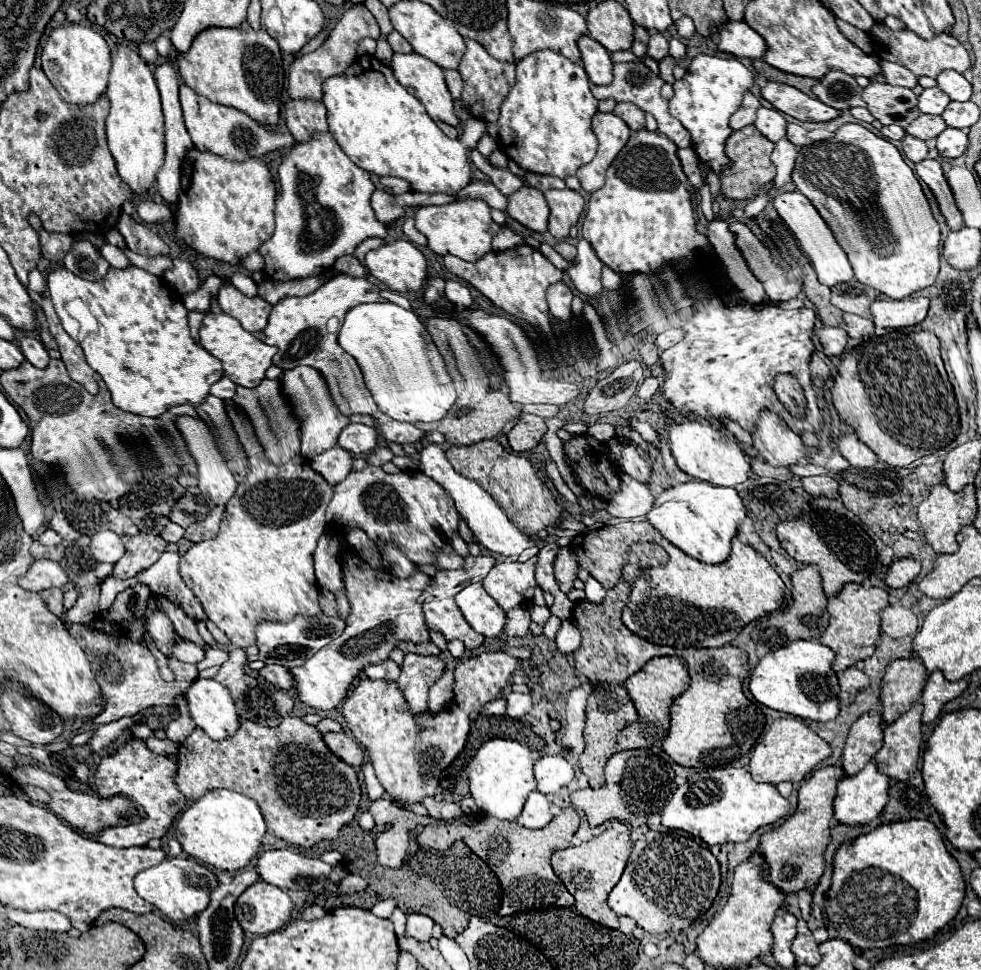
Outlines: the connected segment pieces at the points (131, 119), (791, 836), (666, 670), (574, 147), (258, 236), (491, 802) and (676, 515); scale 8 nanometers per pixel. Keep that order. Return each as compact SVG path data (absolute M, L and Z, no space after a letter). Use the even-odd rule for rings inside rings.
M120 43L112 53L106 97L110 101L110 113L106 117L110 153L116 161L116 169L122 181L128 183L134 193L140 193L156 181L156 173L164 163L164 115L160 93L150 67L126 43Z
M828 765L812 773L810 779L802 781L798 789L798 809L792 815L792 819L786 819L778 829L768 831L760 839L760 853L766 857L766 863L770 867L768 879L780 887L784 893L796 893L800 889L814 889L822 871L824 871L824 849L830 843L830 823L834 817L834 791L838 781L844 777L844 769L840 765Z
M654 657L638 673L630 675L624 685L638 711L638 721L624 727L618 733L618 747L622 751L626 751L626 749L640 749L640 747L650 747L650 745L662 743L668 735L670 705L690 685L686 661L682 657Z
M534 51L532 55L516 61L516 83L510 89L508 97L504 99L500 119L496 121L500 149L504 149L504 153L524 171L552 175L560 179L572 177L582 165L590 163L596 155L598 141L592 131L592 117L596 111L598 101L590 93L590 79L582 65L576 65L564 55L558 55L554 51Z
M192 147L182 165L182 187L174 215L176 237L206 257L240 265L244 257L272 237L274 199L276 187L260 159L238 163Z
M492 739L484 743L472 757L468 769L470 769L468 777L470 795L474 797L480 813L492 815L496 819L514 821L520 815L526 797L536 789L530 749L528 745L522 745L512 739Z
M690 481L666 489L656 501L646 519L674 547L702 563L722 563L730 555L730 541L738 525L744 521L746 509L736 489L716 487L706 481Z

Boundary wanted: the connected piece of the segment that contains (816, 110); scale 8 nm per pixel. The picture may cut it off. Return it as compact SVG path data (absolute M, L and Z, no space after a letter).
M766 83L762 87L762 97L780 113L786 113L798 121L830 121L840 115L840 111L824 105L822 101L804 95L796 87L784 83Z

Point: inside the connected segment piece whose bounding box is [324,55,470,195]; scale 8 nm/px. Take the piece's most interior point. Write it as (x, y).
(381, 127)

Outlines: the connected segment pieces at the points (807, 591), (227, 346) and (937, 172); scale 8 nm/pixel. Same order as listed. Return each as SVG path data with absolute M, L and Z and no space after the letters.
M804 565L792 573L792 605L790 605L790 609L762 617L752 629L752 641L776 651L778 647L782 647L790 641L796 641L796 639L820 639L826 627L828 627L826 595L822 591L818 567Z
M206 313L202 327L200 327L200 345L222 361L224 373L230 377L232 383L242 387L258 387L266 375L266 369L272 365L272 357L276 355L276 347L262 343L258 337L248 333L238 319L226 313Z
M924 159L920 163L916 163L916 173L918 177L932 189L932 193L936 195L938 199L938 205L940 205L940 211L942 215L946 217L946 223L952 231L958 231L964 227L964 221L962 221L962 213L958 211L956 203L954 203L954 197L952 197L952 191L942 175L942 167L936 159Z

